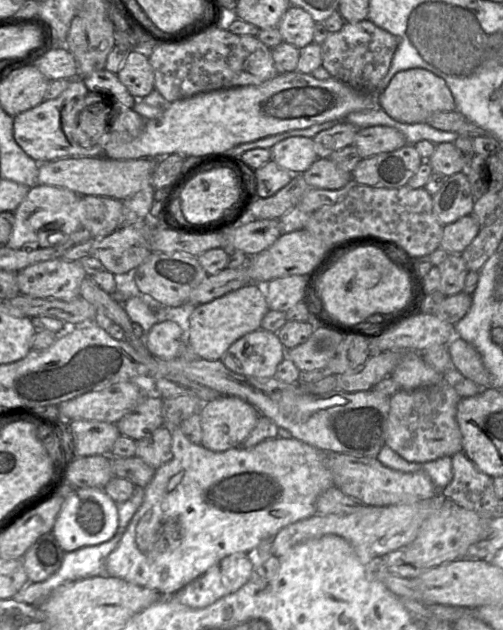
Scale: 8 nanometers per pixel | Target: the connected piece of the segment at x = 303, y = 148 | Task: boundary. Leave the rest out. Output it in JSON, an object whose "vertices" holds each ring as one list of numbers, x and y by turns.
{"vertices":[[290,137,275,144,271,160,293,175,302,174,318,159,314,141,307,137]]}

